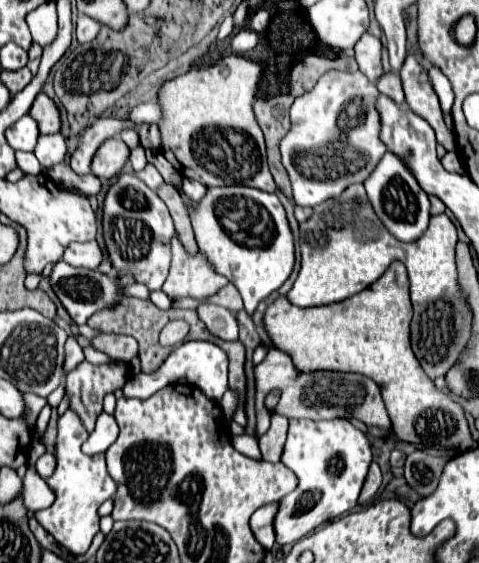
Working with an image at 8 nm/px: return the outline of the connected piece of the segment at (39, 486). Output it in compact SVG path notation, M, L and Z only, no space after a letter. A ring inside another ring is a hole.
M27 466L27 474L23 478L23 494L21 494L25 508L29 512L37 512L37 510L45 510L53 504L55 494L53 490L47 486L47 482L37 474L35 466Z

